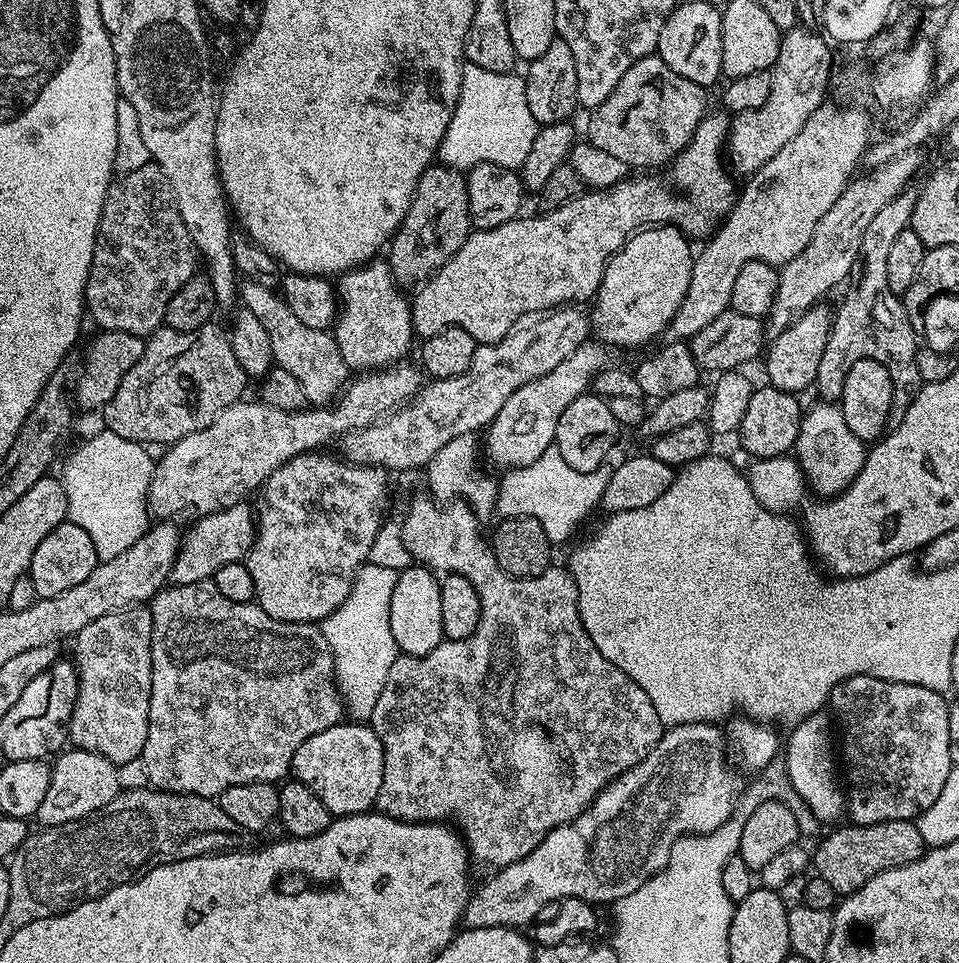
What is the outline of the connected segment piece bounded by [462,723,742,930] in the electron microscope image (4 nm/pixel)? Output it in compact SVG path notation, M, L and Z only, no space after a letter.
M719 723L671 725L650 754L607 784L586 811L569 824L550 830L524 860L489 875L492 877L469 895L463 927L493 928L500 924L503 928L520 930L531 925L547 904L555 905L566 898L587 900L593 906L611 905L626 898L626 894L634 894L638 886L661 872L668 864L674 842L680 837L718 830L718 826L732 817L742 795L742 783L735 770L728 768L728 740L720 728L723 727Z

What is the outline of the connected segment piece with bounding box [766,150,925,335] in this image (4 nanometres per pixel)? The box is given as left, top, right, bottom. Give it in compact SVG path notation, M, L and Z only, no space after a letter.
M920 150L898 154L898 158L890 158L890 162L884 162L882 166L865 171L863 173L865 176L860 174L849 180L846 190L842 190L842 198L838 198L838 202L834 202L834 206L830 206L830 210L826 210L825 216L818 222L814 230L814 238L810 238L806 250L802 250L798 258L790 258L790 262L783 265L779 271L778 294L775 295L775 302L772 303L766 318L767 329L773 335L788 328L801 313L821 301L826 292L845 279L846 282L852 276L852 267L858 258L858 250L862 246L862 234L866 234L866 226L870 226L870 221L911 185L908 183L919 174L920 167L924 164L924 154Z

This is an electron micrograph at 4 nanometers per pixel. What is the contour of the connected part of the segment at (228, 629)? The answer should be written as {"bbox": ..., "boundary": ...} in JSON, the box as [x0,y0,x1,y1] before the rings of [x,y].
{"bbox":[139,580,346,798],"boundary":[[[211,580],[193,584],[172,584],[165,586],[150,601],[152,614],[152,697],[148,715],[146,746],[139,763],[144,764],[144,776],[151,787],[162,792],[178,792],[182,796],[207,796],[219,798],[230,786],[239,784],[271,784],[283,781],[289,775],[294,750],[314,734],[341,723],[346,704],[336,685],[335,660],[330,646],[316,624],[291,624],[278,618],[270,618],[266,610],[253,602],[239,604],[230,602],[214,586]]]}

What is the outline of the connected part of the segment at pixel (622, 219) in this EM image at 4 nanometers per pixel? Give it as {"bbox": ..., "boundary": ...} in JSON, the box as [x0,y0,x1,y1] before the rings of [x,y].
{"bbox":[410,110,738,344],"boundary":[[[715,110],[709,111],[700,119],[700,125],[694,130],[690,142],[676,155],[675,160],[672,161],[670,165],[672,184],[677,188],[677,192],[671,192],[666,185],[659,184],[656,180],[651,180],[651,178],[648,177],[651,175],[636,174],[631,178],[620,180],[617,184],[609,188],[594,188],[581,191],[580,195],[575,196],[570,202],[566,202],[562,206],[558,206],[549,212],[540,212],[539,214],[535,214],[536,216],[527,216],[527,214],[524,214],[510,222],[502,222],[502,226],[481,228],[473,231],[466,238],[466,242],[462,242],[458,254],[454,254],[454,258],[450,258],[450,262],[446,262],[446,266],[439,268],[434,275],[415,289],[416,297],[411,297],[410,300],[413,333],[415,333],[417,337],[423,338],[438,334],[447,328],[461,328],[462,330],[466,330],[466,334],[470,334],[470,338],[474,338],[477,344],[493,344],[501,340],[512,328],[512,323],[514,323],[518,317],[525,316],[527,312],[544,312],[547,308],[572,306],[577,302],[584,302],[580,300],[585,300],[585,302],[591,301],[600,288],[602,274],[606,270],[609,258],[628,241],[628,237],[631,236],[632,233],[640,231],[641,228],[671,224],[672,227],[680,229],[680,231],[689,238],[704,235],[704,237],[707,237],[709,233],[717,227],[718,222],[723,221],[724,217],[727,216],[728,211],[730,211],[733,204],[735,204],[738,195],[738,184],[735,184],[735,182],[731,180],[733,177],[726,167],[726,145],[728,142],[730,120],[723,111],[720,112],[715,112]]]}

